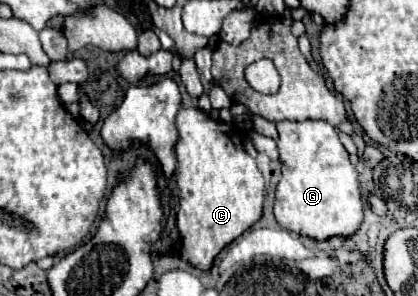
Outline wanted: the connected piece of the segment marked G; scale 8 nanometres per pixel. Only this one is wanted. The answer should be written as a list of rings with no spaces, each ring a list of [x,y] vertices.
[[[280,121],[276,123],[278,129],[278,149],[282,149],[282,179],[276,189],[274,201],[274,217],[280,227],[294,231],[298,235],[306,235],[312,239],[328,239],[334,235],[352,235],[362,221],[362,195],[358,173],[348,159],[346,149],[338,141],[336,129],[326,121]]]

